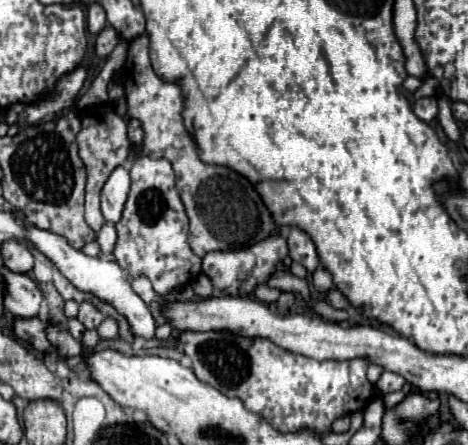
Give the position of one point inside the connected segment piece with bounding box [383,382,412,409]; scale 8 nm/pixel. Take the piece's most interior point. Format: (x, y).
(390, 400)

